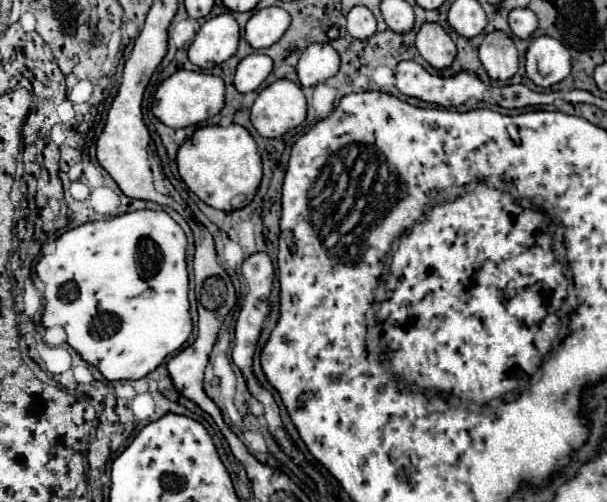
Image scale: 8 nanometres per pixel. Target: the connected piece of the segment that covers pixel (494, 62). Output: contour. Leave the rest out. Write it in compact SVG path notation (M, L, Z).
M502 31L488 33L480 45L480 63L492 81L506 81L516 75L518 51L512 39Z

